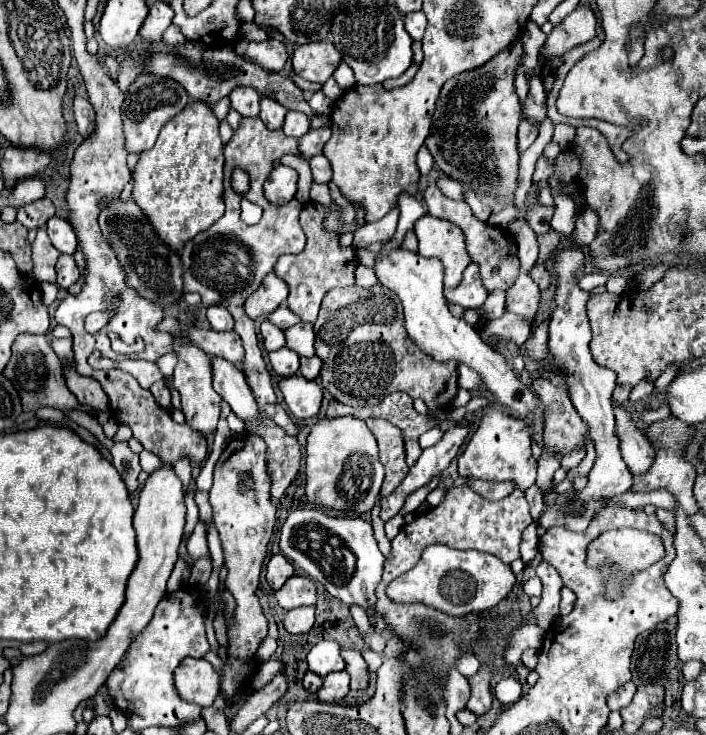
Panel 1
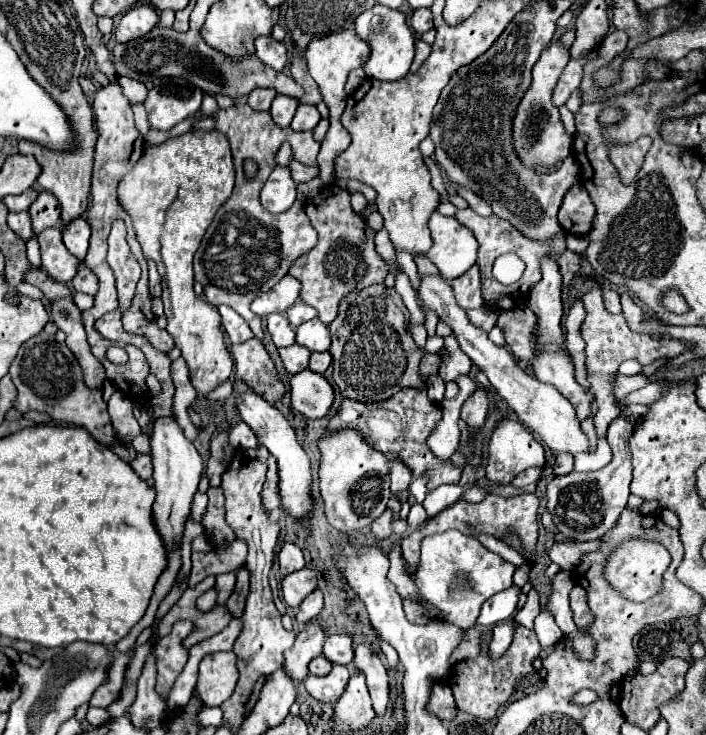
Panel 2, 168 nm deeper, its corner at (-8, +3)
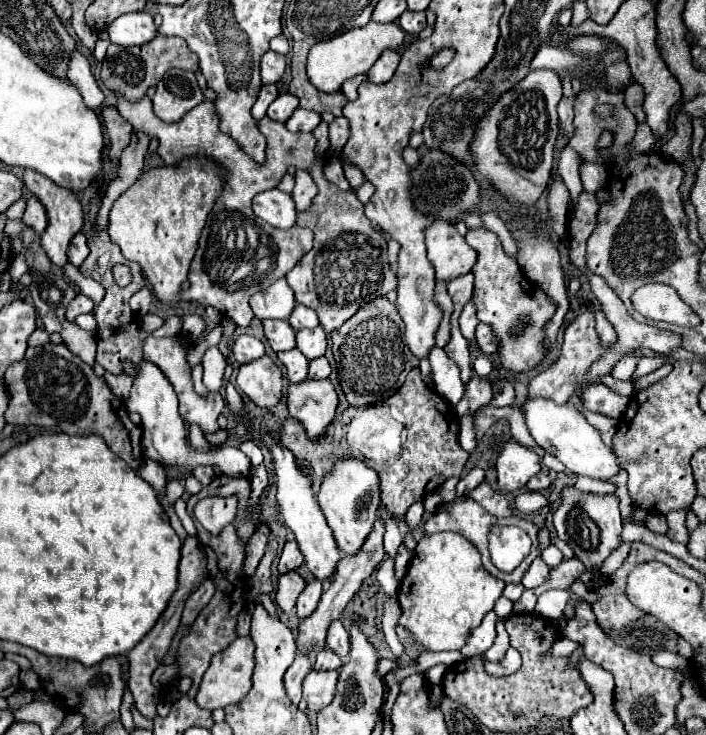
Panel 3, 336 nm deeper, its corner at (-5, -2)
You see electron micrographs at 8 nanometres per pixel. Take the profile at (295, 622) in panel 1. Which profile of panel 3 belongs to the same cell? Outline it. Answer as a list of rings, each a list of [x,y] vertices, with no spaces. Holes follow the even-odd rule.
[[[317,579],[307,583],[307,587],[303,589],[303,593],[297,599],[297,615],[299,617],[309,617],[317,609],[321,593],[323,593],[323,587],[321,587],[321,583]]]

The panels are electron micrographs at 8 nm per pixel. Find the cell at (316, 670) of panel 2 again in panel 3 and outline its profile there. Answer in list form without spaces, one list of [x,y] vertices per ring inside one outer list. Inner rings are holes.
[[[323,649],[319,655],[317,655],[317,659],[315,659],[315,665],[313,665],[313,669],[321,669],[321,671],[329,671],[329,669],[339,669],[341,667],[341,659],[339,659],[339,655],[337,653],[333,653],[331,649]]]

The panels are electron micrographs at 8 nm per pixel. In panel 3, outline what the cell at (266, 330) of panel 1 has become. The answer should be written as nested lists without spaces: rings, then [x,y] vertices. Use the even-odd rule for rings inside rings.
[[[265,319],[265,337],[275,353],[279,351],[289,351],[295,347],[295,331],[289,325],[289,321],[279,321],[279,319]]]

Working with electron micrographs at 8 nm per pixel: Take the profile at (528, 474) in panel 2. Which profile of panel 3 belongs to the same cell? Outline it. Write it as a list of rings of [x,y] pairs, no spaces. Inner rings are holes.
[[[541,471],[535,477],[531,477],[531,481],[527,483],[527,491],[545,491],[549,485],[551,485],[551,479],[547,471]]]

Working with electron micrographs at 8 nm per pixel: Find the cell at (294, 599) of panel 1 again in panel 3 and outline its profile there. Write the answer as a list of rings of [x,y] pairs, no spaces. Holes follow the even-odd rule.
[[[289,571],[279,577],[277,589],[275,589],[275,603],[283,613],[295,611],[295,601],[301,589],[305,589],[305,579],[297,571]]]

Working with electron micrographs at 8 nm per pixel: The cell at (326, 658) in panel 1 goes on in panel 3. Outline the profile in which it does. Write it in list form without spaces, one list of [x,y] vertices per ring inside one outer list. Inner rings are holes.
[[[333,621],[329,625],[329,631],[327,631],[327,647],[331,651],[335,651],[341,659],[347,655],[347,649],[349,649],[349,633],[345,631],[345,627],[343,627],[341,621]]]

